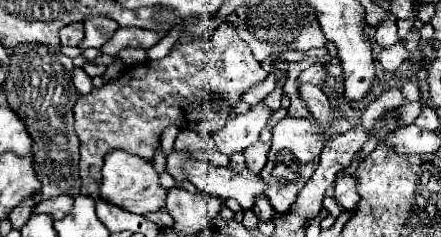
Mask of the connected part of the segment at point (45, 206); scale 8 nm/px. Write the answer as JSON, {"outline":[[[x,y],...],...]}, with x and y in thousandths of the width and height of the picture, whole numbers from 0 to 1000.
{"outline":[[[132,823],[118,840],[91,848],[82,865],[82,890],[86,899],[113,899],[122,924],[141,924],[145,907],[154,907],[163,890],[163,857],[168,857],[163,823]]]}

